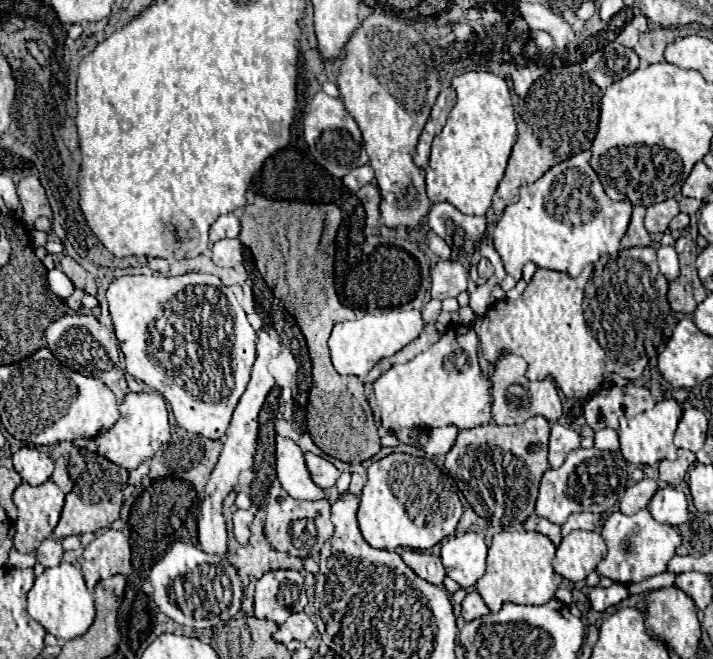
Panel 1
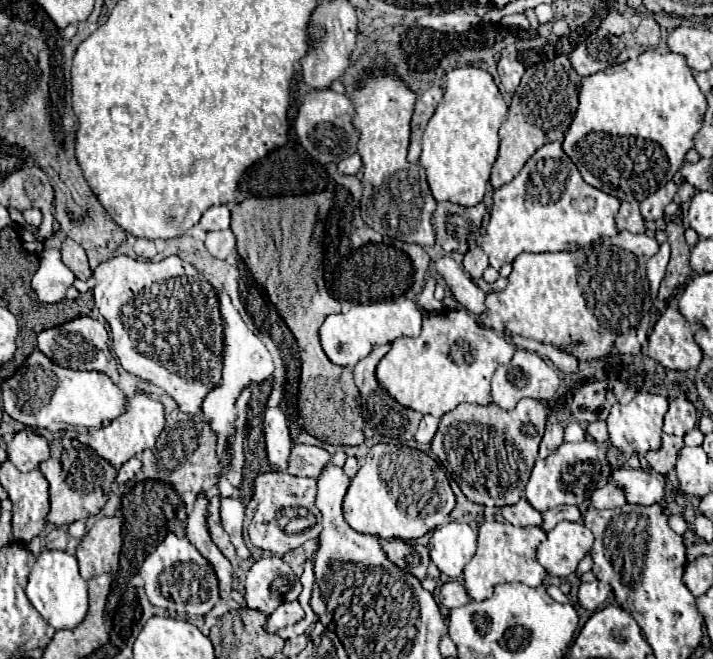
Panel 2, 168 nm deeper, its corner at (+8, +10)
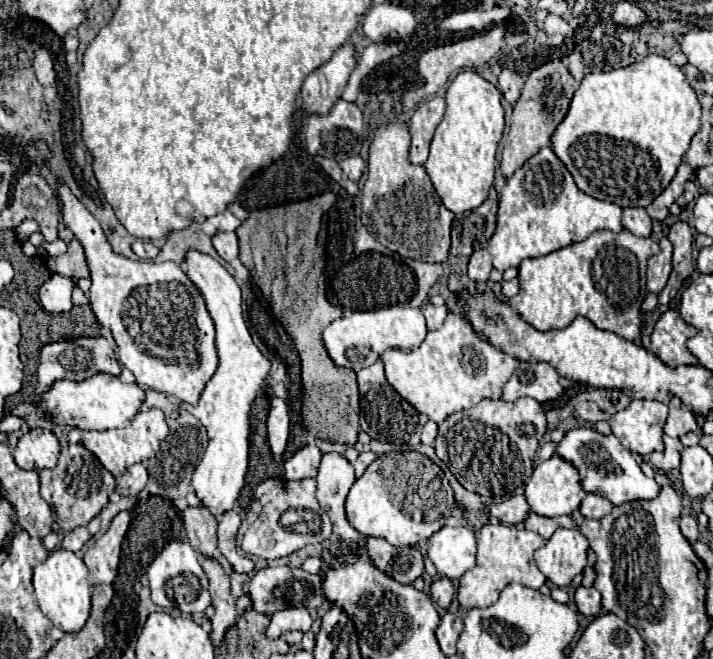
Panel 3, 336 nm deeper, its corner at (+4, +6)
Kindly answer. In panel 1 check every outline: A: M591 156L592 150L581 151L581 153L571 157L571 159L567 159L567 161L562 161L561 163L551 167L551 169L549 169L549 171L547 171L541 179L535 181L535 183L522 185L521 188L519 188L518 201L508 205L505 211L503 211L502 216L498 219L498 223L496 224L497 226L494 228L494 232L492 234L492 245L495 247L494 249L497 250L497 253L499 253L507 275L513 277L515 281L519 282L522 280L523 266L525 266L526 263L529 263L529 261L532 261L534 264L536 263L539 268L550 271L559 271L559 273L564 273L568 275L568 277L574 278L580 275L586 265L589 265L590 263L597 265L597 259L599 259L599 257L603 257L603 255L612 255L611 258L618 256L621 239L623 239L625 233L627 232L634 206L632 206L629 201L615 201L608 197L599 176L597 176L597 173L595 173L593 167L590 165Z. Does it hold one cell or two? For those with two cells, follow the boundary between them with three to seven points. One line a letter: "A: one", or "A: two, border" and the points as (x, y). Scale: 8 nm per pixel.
A: one

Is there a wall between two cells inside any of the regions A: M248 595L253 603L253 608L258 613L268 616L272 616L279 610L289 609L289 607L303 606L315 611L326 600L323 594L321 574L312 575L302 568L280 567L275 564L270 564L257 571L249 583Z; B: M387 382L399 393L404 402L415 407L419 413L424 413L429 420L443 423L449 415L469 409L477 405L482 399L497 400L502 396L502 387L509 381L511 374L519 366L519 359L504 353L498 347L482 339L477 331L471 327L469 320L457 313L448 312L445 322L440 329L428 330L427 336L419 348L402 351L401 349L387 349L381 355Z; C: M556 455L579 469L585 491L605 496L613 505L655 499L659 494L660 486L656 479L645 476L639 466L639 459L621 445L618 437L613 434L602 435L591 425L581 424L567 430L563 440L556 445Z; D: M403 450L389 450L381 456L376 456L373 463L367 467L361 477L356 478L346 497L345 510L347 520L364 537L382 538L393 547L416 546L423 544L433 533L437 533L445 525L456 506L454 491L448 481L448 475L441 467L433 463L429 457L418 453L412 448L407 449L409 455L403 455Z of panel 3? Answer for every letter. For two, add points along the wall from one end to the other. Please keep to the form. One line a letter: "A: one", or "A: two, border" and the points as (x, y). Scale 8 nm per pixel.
A: one
B: one
C: one
D: one

